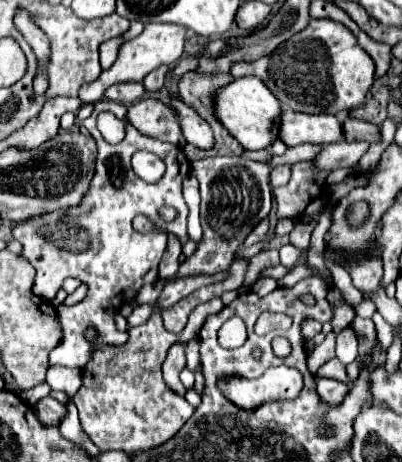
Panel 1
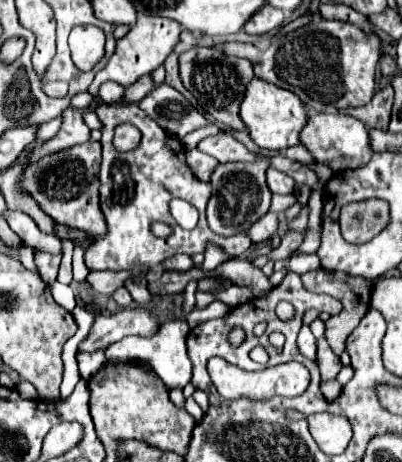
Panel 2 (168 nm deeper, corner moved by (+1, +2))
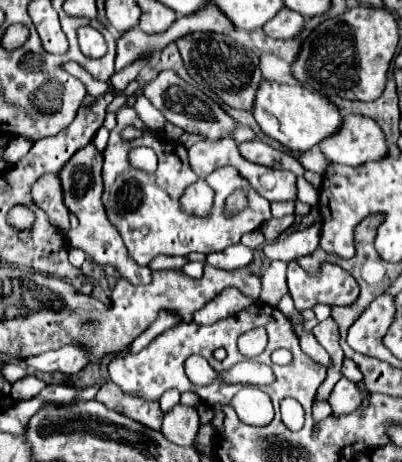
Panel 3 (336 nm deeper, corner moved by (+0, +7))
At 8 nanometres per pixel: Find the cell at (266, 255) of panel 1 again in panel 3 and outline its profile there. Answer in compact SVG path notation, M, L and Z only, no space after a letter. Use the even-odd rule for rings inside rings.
M271 262L269 268L263 270L261 274L261 282L263 282L263 290L261 290L261 300L271 304L271 306L277 306L279 300L289 292L287 290L287 278L285 278L285 264L283 262ZM271 266L275 266L275 276L279 278L273 278L273 270Z

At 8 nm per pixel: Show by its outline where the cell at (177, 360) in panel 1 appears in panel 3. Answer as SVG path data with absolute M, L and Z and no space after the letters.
M177 404L173 410L169 410L161 424L161 432L167 434L171 442L185 444L185 446L193 446L197 430L199 430L197 410L189 408L189 406L181 406L181 404Z

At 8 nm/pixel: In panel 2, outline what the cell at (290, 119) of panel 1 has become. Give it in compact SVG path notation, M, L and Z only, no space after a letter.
M310 111L306 127L302 129L300 137L302 137L302 145L312 153L312 157L318 159L320 163L326 163L332 171L362 167L370 161L370 155L372 155L366 127L362 125L362 121L348 115L330 115L330 113Z

